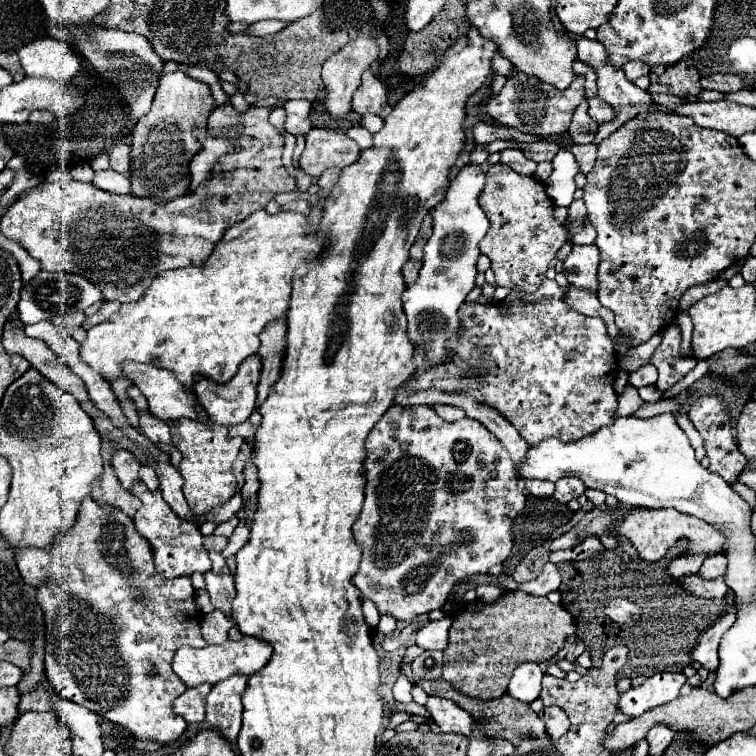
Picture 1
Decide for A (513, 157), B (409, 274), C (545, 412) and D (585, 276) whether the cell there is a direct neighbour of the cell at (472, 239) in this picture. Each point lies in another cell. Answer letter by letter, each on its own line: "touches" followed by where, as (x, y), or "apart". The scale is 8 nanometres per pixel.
A: apart
B: touches (418, 274)
C: touches (445, 342)
D: apart

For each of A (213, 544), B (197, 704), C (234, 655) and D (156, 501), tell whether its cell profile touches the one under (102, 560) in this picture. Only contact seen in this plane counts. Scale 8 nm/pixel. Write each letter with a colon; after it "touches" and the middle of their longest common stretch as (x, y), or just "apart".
A: apart
B: touches (173, 709)
C: touches (173, 657)
D: touches (152, 554)

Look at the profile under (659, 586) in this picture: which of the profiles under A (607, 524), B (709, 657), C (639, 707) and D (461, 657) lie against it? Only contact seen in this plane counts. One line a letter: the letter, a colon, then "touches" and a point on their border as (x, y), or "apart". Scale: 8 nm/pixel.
A: touches (637, 552)
B: touches (703, 631)
C: touches (663, 671)
D: touches (571, 616)

